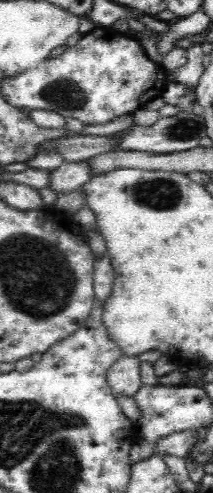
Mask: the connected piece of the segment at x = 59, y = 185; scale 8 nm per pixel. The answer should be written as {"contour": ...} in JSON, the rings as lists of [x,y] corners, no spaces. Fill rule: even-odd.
{"contour":[[[63,163],[49,172],[49,186],[56,196],[81,188],[91,178],[89,163]]]}

